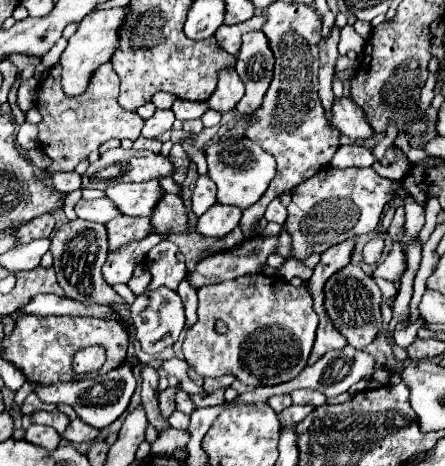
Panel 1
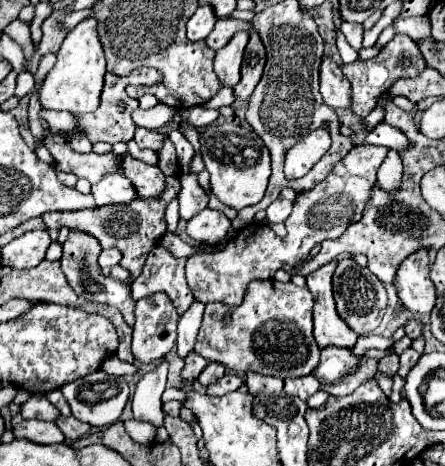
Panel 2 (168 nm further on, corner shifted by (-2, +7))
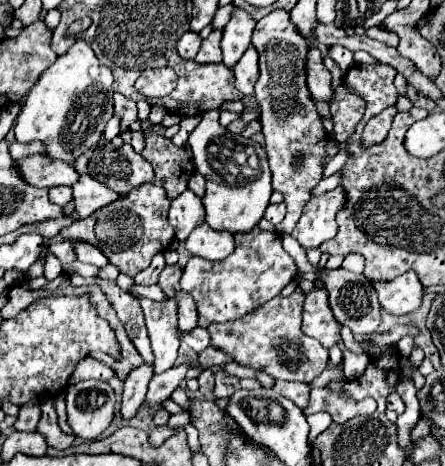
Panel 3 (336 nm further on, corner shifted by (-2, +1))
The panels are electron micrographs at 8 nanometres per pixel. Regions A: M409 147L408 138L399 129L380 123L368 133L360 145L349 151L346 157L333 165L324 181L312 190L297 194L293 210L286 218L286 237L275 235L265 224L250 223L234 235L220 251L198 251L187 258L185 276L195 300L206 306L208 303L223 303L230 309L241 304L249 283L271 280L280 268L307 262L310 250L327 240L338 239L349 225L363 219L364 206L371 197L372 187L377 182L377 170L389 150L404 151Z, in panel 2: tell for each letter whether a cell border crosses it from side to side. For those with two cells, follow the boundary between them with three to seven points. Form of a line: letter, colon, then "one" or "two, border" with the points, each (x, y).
A: two, border (360, 145), (382, 145), (388, 150)

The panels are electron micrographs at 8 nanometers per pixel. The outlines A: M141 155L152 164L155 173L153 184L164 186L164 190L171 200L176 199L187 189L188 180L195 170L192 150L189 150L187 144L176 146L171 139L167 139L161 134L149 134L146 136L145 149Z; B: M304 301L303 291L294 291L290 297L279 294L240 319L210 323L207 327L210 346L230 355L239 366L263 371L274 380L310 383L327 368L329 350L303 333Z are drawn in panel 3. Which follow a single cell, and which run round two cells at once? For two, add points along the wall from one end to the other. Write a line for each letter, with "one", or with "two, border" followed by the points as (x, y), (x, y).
A: one
B: one

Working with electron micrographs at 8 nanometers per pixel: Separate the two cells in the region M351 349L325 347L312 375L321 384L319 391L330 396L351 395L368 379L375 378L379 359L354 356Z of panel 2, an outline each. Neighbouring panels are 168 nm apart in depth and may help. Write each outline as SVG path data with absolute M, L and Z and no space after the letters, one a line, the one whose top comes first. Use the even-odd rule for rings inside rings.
M325 347L321 349L320 362L312 375L320 384L333 385L353 372L359 364L360 357L354 356L351 349Z
M360 357L359 364L357 364L357 368L353 372L348 373L343 380L338 381L336 384L321 384L319 391L324 391L324 393L330 396L341 398L351 395L365 381L375 378L378 363L379 359Z

